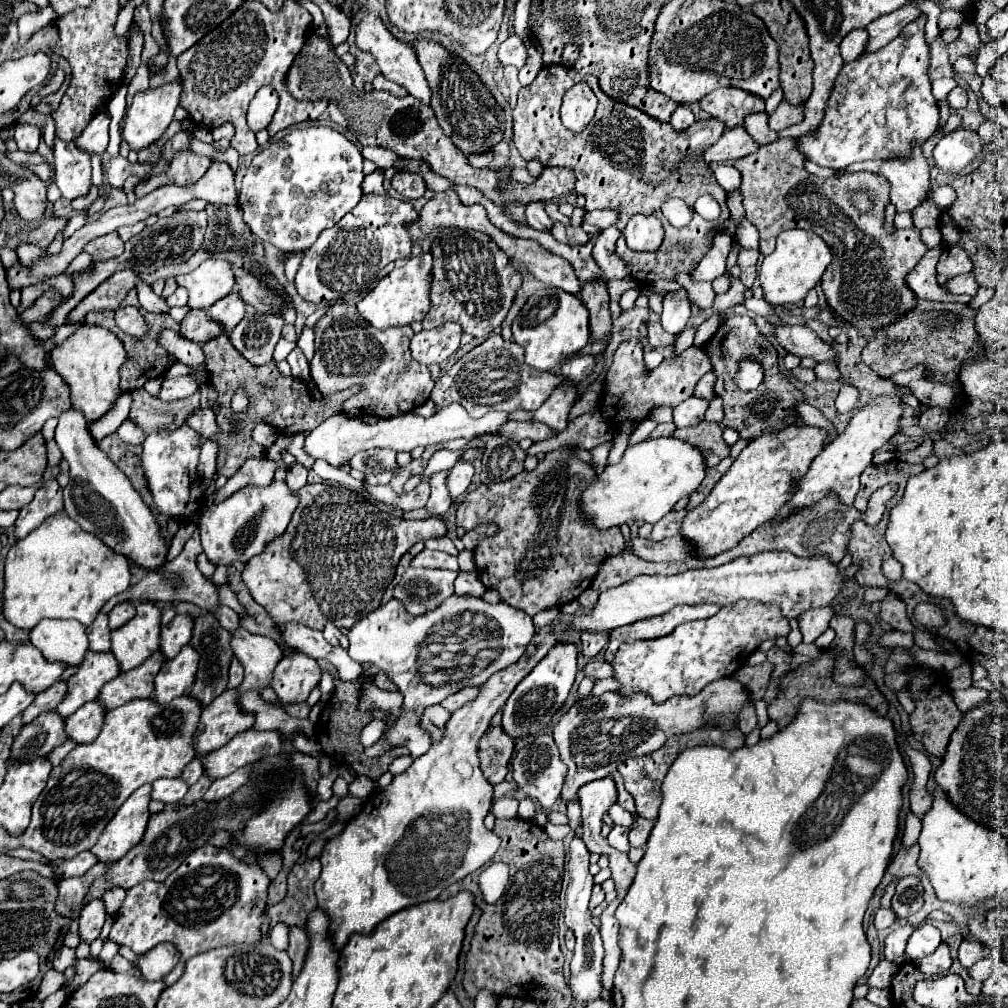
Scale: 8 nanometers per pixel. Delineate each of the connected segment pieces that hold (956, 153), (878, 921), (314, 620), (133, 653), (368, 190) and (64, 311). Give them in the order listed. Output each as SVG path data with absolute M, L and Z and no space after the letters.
M956 129L952 133L946 133L936 143L932 155L936 165L942 171L956 175L956 173L962 173L972 161L978 159L984 145L986 143L978 137L978 133Z
M878 909L876 917L874 917L874 927L876 927L878 931L882 931L882 929L892 927L892 925L894 925L894 921L896 921L894 911L890 911L890 909Z
M308 483L300 491L296 491L296 497L300 499L300 503L292 515L286 533L278 537L274 543L268 543L268 547L260 555L248 561L242 573L242 579L250 589L250 595L258 605L266 609L266 613L272 617L276 625L298 621L312 629L322 629L324 623L332 621L340 629L350 629L364 615L378 609L384 589L396 573L400 557L412 545L448 533L446 523L440 517L428 517L422 521L398 519L398 515L378 509L378 505L370 501L368 495L350 491L342 485Z
M140 603L136 607L136 617L128 621L124 627L112 631L112 655L120 663L120 671L130 671L142 665L160 645L160 609L152 603Z
M374 171L374 173L366 175L364 181L362 181L362 193L364 195L386 195L386 189L382 187L382 181L384 181L382 171Z
M178 211L176 215L168 217L168 219L158 219L154 225L146 227L140 235L134 235L130 241L126 241L126 251L116 257L116 259L110 259L110 261L96 261L94 263L94 271L88 273L88 275L76 275L72 277L74 281L74 293L64 299L58 309L54 309L50 315L48 315L48 321L46 323L40 323L40 321L34 321L30 325L30 331L36 339L40 341L48 341L52 335L54 335L54 329L58 329L60 325L64 325L64 319L68 317L68 313L88 295L92 293L100 283L104 283L108 277L112 277L116 271L120 269L132 269L132 271L138 271L138 273L152 273L164 265L178 265L178 263L184 263L186 259L190 259L202 245L202 239L204 239L204 231L206 231L206 213L204 211Z

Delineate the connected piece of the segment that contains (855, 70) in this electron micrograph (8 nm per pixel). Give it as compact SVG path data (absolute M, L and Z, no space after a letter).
M926 15L908 23L902 33L882 49L864 53L842 67L820 123L826 145L818 145L818 129L798 137L798 149L806 161L844 171L844 167L856 161L904 155L912 139L922 145L934 135L938 129L938 103L932 97L928 77L930 47L924 39L924 23Z

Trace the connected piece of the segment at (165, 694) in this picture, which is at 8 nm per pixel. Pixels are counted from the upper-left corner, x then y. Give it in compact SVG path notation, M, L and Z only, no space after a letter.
M186 645L174 659L166 661L158 671L154 679L152 699L156 699L156 703L160 705L170 703L172 699L188 691L194 677L196 677L196 651L192 651L192 647Z

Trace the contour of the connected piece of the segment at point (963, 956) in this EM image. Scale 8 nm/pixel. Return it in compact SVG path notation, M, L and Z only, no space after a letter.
M964 939L962 945L960 945L960 951L958 951L958 957L960 957L960 963L970 969L976 961L980 959L986 959L990 955L990 947L980 943L978 939Z

